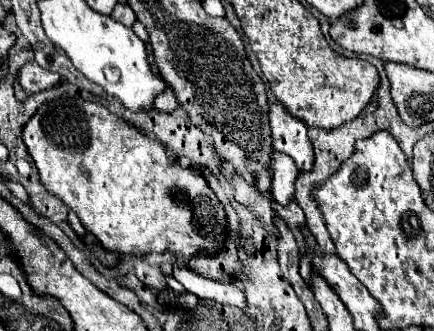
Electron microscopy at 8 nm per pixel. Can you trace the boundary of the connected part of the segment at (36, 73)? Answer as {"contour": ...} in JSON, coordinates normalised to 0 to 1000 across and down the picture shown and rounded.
{"contour":[[[62,187],[58,199],[48,199],[39,242],[62,284],[85,284],[108,266],[122,266],[136,248],[136,224],[94,205],[85,187]]]}

